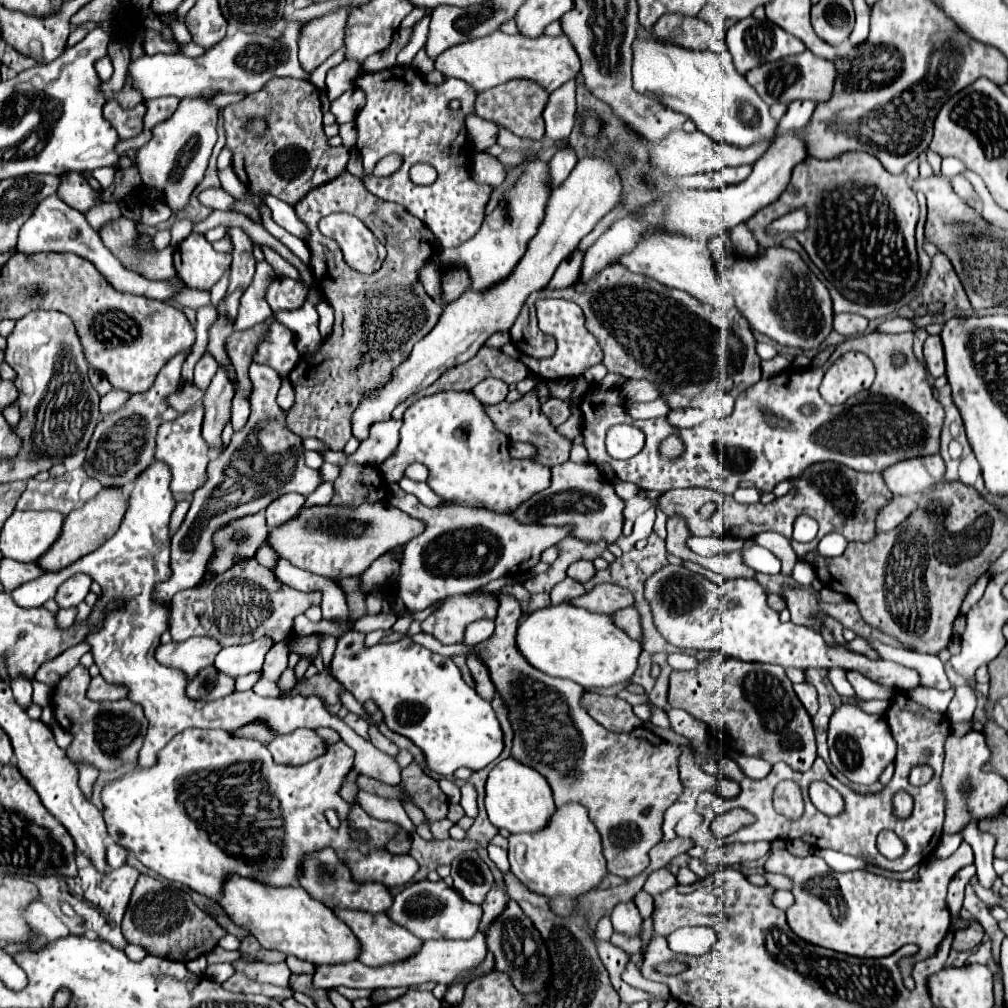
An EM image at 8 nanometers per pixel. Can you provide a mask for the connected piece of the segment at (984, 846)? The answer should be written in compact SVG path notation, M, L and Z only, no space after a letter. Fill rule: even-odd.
M969 822L965 830L961 830L963 840L973 848L975 852L975 866L977 866L977 878L985 888L991 888L997 874L993 870L993 848L995 848L995 836L981 832L977 828L977 822Z

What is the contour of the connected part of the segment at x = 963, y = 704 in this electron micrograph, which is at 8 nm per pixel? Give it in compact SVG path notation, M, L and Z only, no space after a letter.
M957 686L955 695L951 700L946 717L950 723L955 724L961 720L971 720L977 706L977 698L969 686Z

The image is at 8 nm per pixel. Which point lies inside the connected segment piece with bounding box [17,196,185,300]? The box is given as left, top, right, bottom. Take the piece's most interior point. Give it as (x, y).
(54, 227)

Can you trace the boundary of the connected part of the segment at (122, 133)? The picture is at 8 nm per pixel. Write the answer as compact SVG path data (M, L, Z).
M113 98L103 106L103 116L105 116L105 120L111 122L111 126L117 130L121 140L129 140L129 138L135 138L137 134L143 132L145 110L147 110L147 106L143 102L133 108L123 108Z

